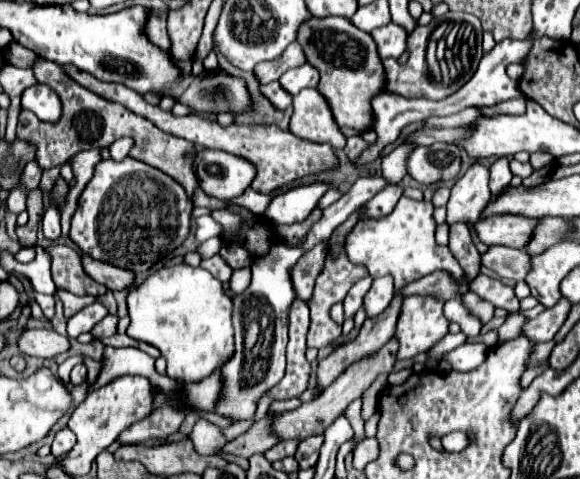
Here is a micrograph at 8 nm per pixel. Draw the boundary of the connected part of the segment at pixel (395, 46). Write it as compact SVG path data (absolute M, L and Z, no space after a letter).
M394 22L380 26L372 30L372 38L378 46L378 56L380 60L384 58L400 58L400 54L406 50L406 30Z

